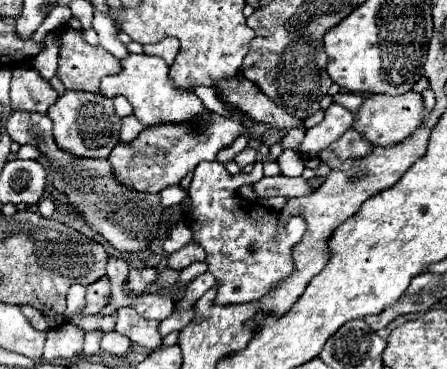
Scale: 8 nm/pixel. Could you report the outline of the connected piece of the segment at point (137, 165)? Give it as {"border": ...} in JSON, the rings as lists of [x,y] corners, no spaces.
{"border":[[[230,108],[230,110],[234,112],[232,118],[222,118],[218,114],[212,114],[212,124],[200,136],[196,132],[192,132],[192,130],[196,130],[194,124],[160,124],[160,126],[146,128],[130,144],[120,142],[108,158],[112,162],[116,180],[120,180],[122,184],[126,184],[138,192],[156,194],[156,192],[164,190],[166,186],[178,184],[192,168],[198,166],[198,162],[216,160],[218,150],[224,146],[230,146],[240,132],[248,132],[250,138],[260,140],[262,134],[268,130],[266,124],[256,124],[256,122],[252,122],[252,128],[246,128],[242,124],[244,114],[236,108]]]}

